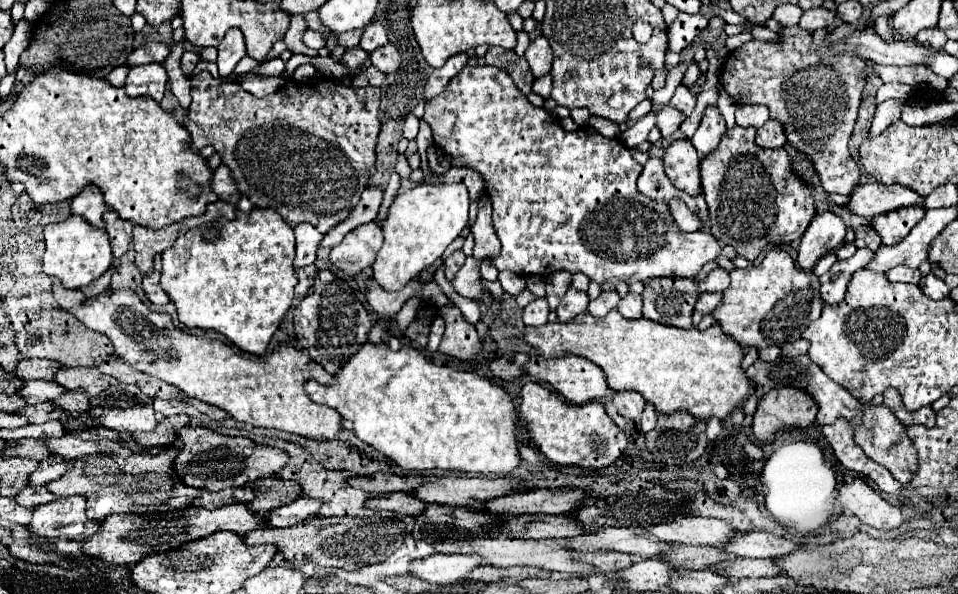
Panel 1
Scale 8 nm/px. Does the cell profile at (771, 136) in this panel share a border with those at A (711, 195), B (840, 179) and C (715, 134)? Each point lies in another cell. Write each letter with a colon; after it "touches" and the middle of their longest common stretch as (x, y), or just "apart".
A: touches (761, 146)
B: touches (782, 127)
C: apart

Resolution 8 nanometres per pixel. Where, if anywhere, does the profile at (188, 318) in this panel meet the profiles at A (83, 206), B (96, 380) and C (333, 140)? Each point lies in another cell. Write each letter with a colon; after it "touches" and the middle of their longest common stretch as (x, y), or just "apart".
A: apart
B: apart
C: touches (277, 213)

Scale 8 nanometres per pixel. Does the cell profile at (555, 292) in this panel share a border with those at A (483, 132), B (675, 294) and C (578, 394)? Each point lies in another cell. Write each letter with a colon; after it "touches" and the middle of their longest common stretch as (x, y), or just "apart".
A: touches (559, 269)
B: apart
C: apart

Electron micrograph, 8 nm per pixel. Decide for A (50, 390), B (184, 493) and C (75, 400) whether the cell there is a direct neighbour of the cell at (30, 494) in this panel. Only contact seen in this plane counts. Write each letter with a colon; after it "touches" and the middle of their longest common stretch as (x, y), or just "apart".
A: apart
B: touches (50, 491)
C: apart

